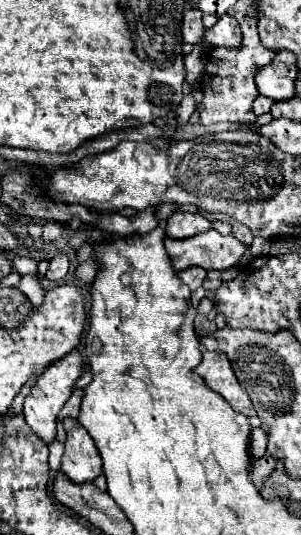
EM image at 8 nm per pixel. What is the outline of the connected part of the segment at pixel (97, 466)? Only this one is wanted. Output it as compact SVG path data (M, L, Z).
M68 417L62 421L62 425L66 429L66 449L62 455L60 469L74 483L94 481L102 473L102 459L98 455L96 445L92 443L92 437L76 419Z

